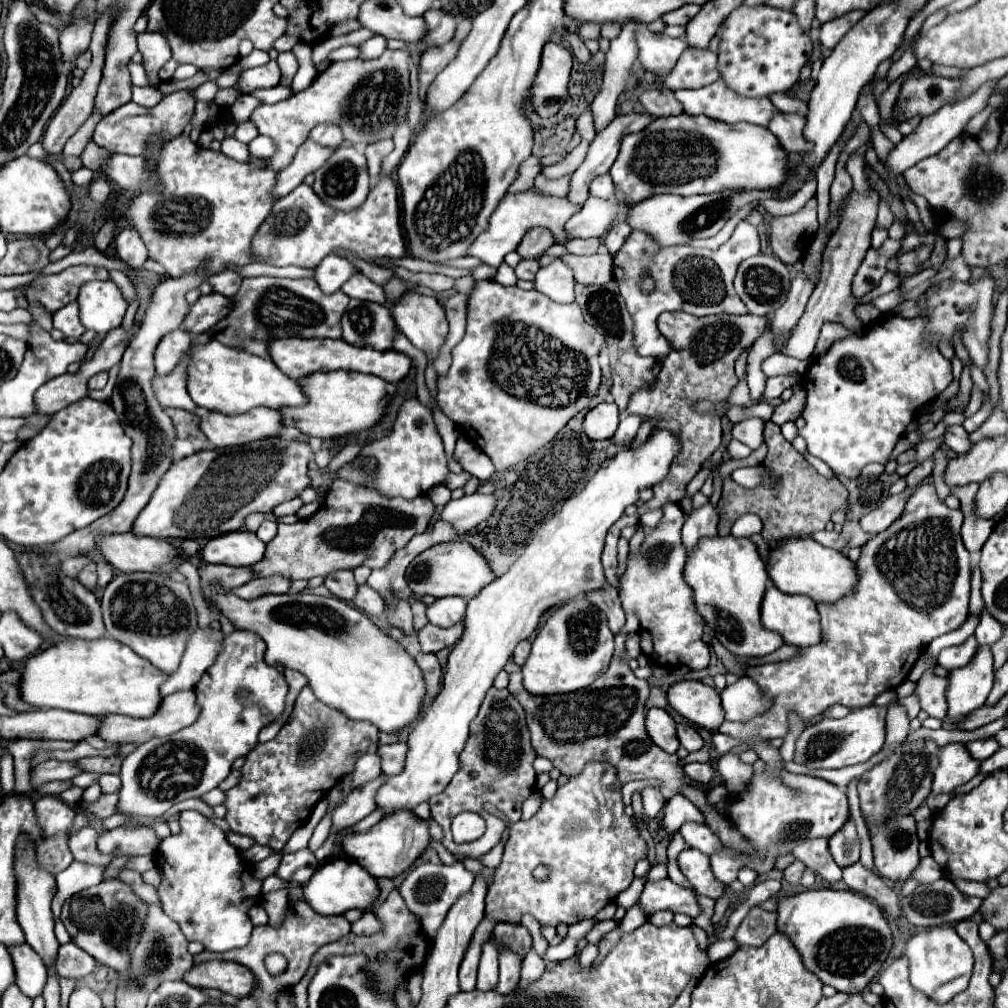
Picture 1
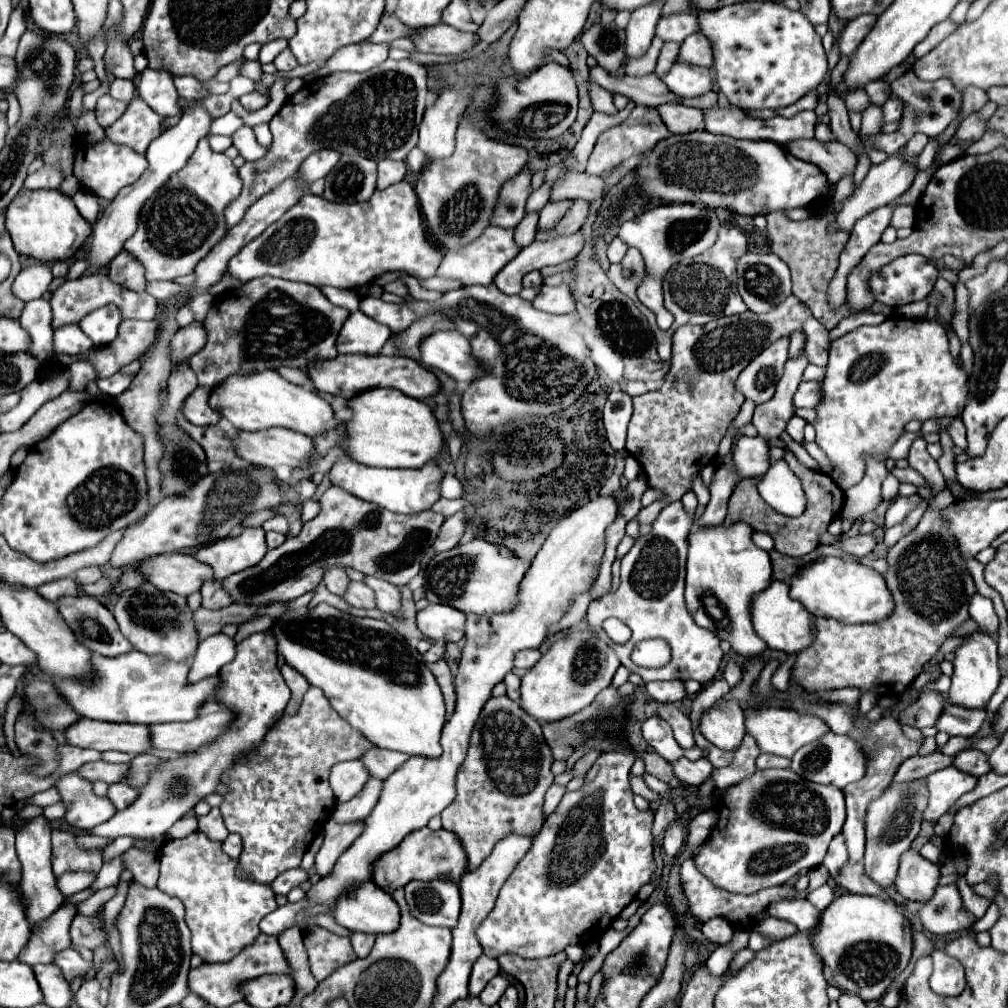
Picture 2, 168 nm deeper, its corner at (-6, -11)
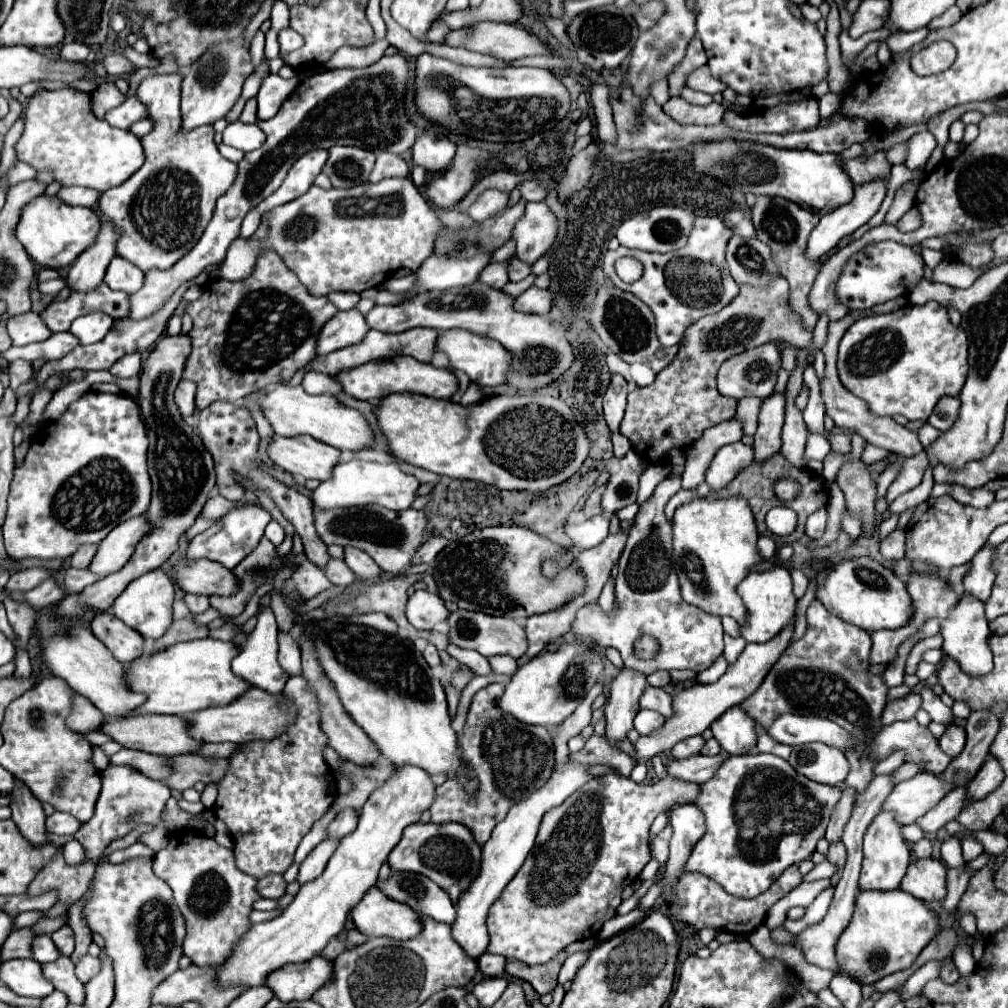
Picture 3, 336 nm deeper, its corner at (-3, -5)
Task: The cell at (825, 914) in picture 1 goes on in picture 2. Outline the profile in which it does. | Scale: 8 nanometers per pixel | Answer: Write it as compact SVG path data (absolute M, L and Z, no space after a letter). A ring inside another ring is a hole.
M846 893L820 911L812 927L812 947L822 959L828 985L858 995L862 1001L872 1001L882 997L906 969L912 953L912 931L892 899Z

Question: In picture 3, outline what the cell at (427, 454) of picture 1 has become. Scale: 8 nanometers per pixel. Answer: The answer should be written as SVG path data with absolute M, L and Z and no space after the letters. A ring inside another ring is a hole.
M343 459L333 469L333 479L321 483L313 493L311 501L321 511L331 509L347 509L347 507L365 507L365 505L381 505L391 511L409 509L415 501L415 491L419 481L401 469L397 461L391 463L375 463L375 461L361 461L361 459Z

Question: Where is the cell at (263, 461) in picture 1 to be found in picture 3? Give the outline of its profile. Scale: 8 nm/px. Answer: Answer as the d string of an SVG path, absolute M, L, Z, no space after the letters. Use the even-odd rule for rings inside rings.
M133 517L121 525L117 525L101 543L89 565L89 571L105 577L119 571L133 555L135 545L149 533L149 521L145 517Z

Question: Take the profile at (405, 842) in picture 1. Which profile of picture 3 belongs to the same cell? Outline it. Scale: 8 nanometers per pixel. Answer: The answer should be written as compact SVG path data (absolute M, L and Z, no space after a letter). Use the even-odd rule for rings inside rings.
M413 823L405 827L399 845L391 851L389 865L397 871L427 875L441 889L445 889L457 905L457 897L461 897L461 893L469 887L469 881L477 875L477 869L481 869L481 847L473 841L473 833L461 823Z

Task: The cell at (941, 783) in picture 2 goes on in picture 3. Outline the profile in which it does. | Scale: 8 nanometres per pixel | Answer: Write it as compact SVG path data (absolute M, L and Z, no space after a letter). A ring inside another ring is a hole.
M917 773L913 779L893 787L881 811L891 811L899 825L909 825L937 805L939 799L943 799L951 789L953 785L945 783L937 775Z

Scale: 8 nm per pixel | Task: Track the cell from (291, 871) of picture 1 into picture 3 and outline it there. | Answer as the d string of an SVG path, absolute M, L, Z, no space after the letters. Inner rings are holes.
M267 875L257 881L257 893L265 899L279 899L285 893L283 875Z

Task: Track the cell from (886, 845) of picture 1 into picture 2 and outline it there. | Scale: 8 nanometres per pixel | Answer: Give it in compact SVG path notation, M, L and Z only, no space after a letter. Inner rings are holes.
M908 849L900 859L900 869L894 881L896 891L904 899L928 901L940 879L938 865L924 859L916 849Z

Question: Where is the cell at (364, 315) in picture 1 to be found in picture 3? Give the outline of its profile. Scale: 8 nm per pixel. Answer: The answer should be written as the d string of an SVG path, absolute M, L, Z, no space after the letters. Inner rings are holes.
M357 309L339 311L323 325L317 337L317 355L327 355L347 345L355 345L365 337L367 331L369 327L365 317Z

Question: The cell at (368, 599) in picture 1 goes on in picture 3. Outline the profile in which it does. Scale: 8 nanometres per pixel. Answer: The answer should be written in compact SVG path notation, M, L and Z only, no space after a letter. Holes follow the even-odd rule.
M329 557L325 565L325 575L333 585L353 585L355 583L355 573L345 565L343 559Z

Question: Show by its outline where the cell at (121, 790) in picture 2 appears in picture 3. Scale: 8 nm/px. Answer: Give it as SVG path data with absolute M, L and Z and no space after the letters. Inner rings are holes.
M109 765L105 771L101 771L101 777L103 777L103 789L95 805L95 815L87 823L83 823L81 829L73 835L83 845L85 859L89 861L103 859L105 847L111 841L131 833L137 825L141 823L159 825L165 801L171 797L171 789L163 781L149 779L129 765Z

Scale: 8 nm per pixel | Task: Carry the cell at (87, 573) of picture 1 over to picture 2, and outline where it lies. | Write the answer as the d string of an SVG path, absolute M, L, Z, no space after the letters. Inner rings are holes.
M84 567L84 569L80 569L80 571L76 573L76 581L78 581L80 585L90 585L90 583L96 583L100 577L102 577L100 567Z

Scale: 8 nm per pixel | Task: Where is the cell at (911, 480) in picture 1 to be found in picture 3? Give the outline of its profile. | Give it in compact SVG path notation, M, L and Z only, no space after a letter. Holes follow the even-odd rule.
M893 531L883 543L881 543L881 555L885 559L897 561L905 557L905 531Z

